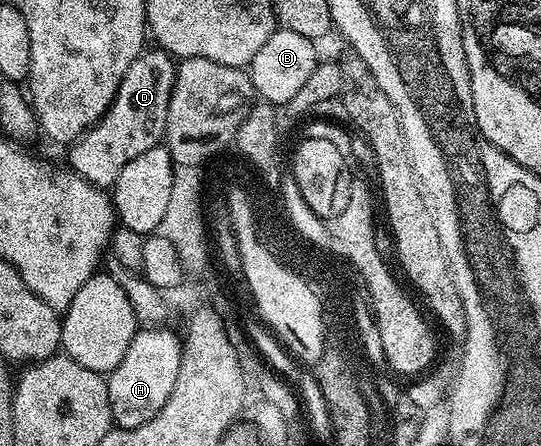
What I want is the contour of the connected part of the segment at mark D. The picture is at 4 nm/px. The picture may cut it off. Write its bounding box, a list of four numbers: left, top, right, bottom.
[67,47,176,187]

